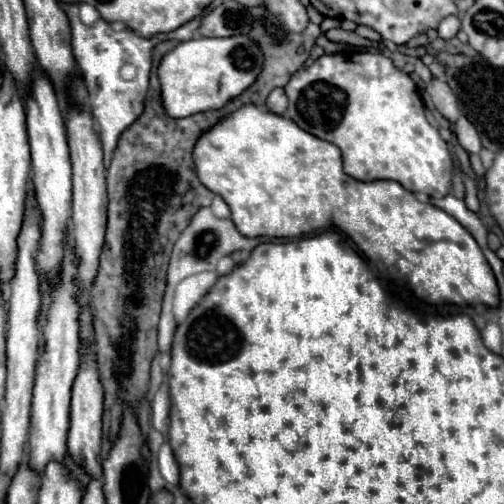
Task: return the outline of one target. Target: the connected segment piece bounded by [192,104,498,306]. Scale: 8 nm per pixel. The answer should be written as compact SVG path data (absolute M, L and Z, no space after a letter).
M244 104L242 108L220 118L212 128L200 134L194 144L194 166L198 180L222 196L232 210L232 222L238 232L250 238L270 236L270 238L296 238L316 228L336 226L346 232L356 246L366 254L377 269L384 269L392 280L412 286L414 294L430 304L484 304L494 302L498 286L494 286L494 274L482 258L478 244L450 214L438 210L436 206L420 202L410 190L402 188L394 180L372 180L360 182L344 174L342 154L332 142L322 142L318 136L302 130L292 118L262 110L256 104Z

